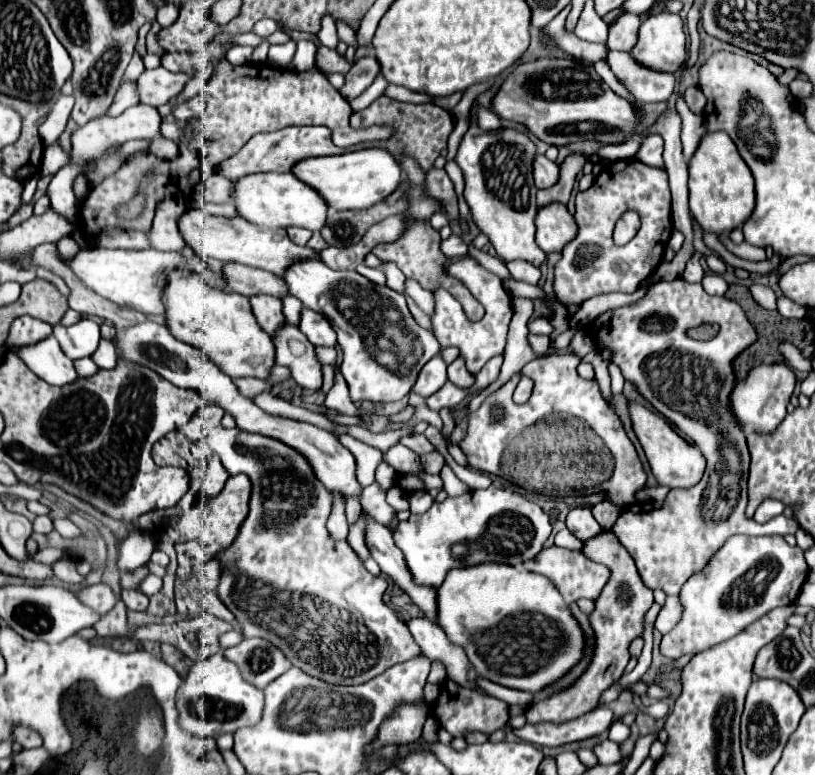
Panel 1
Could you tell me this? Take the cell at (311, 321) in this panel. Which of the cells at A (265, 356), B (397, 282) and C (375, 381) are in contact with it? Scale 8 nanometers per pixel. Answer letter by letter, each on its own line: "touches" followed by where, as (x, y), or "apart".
A: apart
B: apart
C: touches (326, 320)

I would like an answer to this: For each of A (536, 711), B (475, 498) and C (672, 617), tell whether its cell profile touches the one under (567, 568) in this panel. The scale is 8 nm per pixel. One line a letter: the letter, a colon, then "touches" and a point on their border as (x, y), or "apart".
A: touches (604, 566)
B: touches (532, 557)
C: apart

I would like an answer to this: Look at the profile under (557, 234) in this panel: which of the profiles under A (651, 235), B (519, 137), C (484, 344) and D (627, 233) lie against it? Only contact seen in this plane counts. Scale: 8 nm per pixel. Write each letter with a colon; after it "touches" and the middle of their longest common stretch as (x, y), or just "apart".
A: touches (576, 233)
B: touches (535, 234)
C: apart
D: apart

